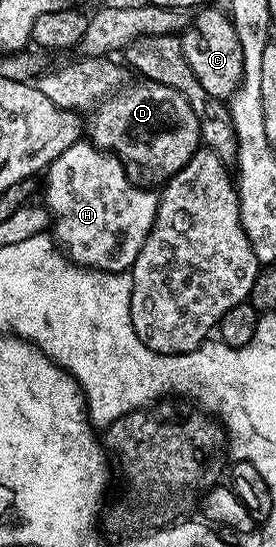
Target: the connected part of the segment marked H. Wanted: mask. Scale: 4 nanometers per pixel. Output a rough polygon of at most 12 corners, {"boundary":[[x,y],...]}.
{"boundary":[[87,139],[47,166],[68,261],[126,273],[160,194]]}

